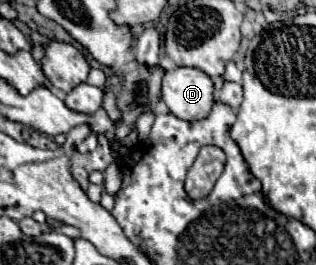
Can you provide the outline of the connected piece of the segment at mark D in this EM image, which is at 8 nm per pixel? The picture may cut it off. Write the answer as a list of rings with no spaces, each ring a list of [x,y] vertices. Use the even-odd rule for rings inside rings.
[[[193,67],[167,71],[161,91],[161,99],[167,103],[169,111],[183,121],[205,119],[215,105],[211,77]]]

